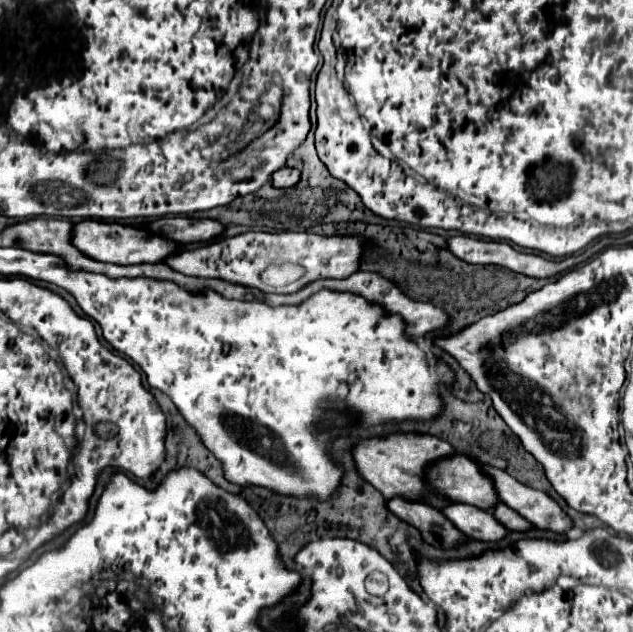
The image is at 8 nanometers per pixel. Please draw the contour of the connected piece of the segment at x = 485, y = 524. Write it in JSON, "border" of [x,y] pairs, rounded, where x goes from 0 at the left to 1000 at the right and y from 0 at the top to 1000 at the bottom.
{"border":[[[712,797],[697,807],[735,848],[760,858],[788,858],[801,848],[801,835],[769,807],[741,797]]]}

